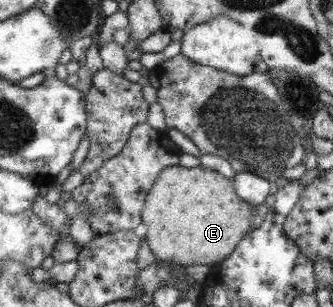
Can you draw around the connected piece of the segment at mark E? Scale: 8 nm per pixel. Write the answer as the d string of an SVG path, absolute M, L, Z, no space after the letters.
M179 165L164 168L157 176L148 196L145 197L144 210L140 214L140 220L147 227L144 235L146 243L155 258L183 267L188 265L212 267L217 261L223 261L235 249L239 239L247 235L247 231L250 230L249 217L251 217L251 207L237 197L233 181L200 165L192 168Z

